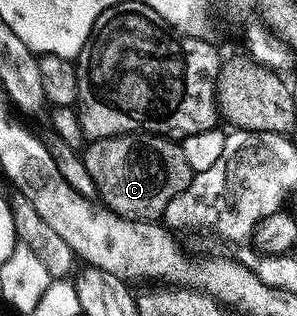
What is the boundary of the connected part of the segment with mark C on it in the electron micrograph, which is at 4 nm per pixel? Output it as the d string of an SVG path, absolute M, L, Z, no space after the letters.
M128 133L104 139L93 139L82 148L81 156L85 169L88 170L89 177L92 178L95 186L98 202L126 219L158 220L162 216L165 205L169 205L169 201L173 201L177 193L181 193L191 184L193 172L189 169L189 161L185 161L182 146L161 135Z

